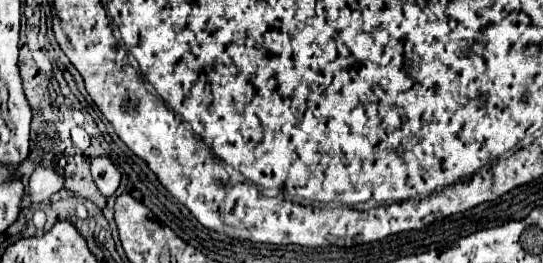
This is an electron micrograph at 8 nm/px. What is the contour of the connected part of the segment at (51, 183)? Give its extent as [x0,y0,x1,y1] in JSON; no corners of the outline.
[26,168,64,204]

